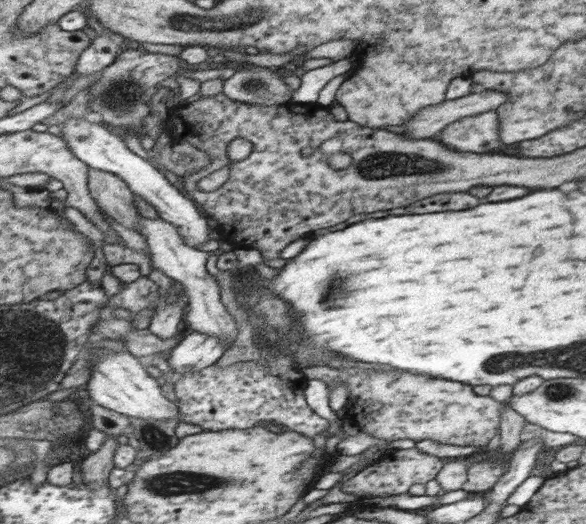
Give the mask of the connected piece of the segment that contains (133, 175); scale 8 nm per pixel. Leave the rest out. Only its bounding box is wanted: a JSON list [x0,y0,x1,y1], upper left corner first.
[60,118,211,248]

